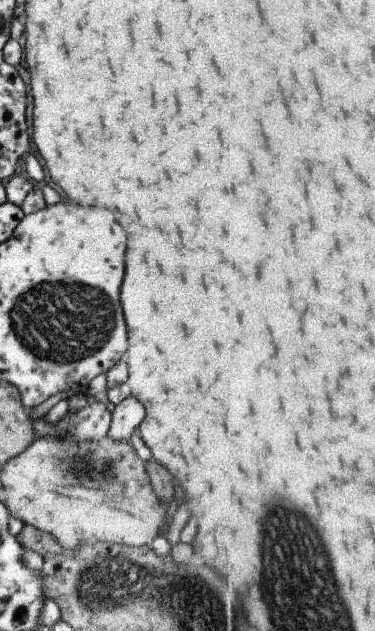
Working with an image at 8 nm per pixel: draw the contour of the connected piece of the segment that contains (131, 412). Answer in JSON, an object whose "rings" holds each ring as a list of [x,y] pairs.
{"rings":[[[129,395],[116,404],[111,412],[108,435],[115,442],[128,442],[143,420],[143,406]]]}

